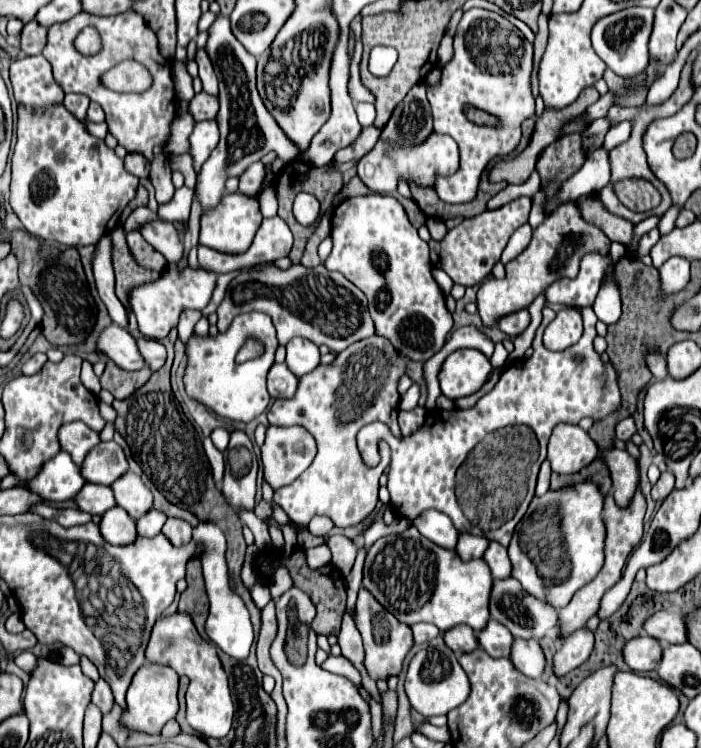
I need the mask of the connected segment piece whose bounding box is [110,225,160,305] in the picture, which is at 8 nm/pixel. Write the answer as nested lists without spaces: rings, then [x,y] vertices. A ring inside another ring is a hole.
[[[122,225],[112,229],[110,235],[112,235],[112,267],[114,267],[114,275],[116,275],[116,295],[126,305],[128,303],[126,295],[132,287],[156,281],[160,277],[160,273],[144,269],[134,261],[130,249],[126,245],[126,235],[124,235]]]

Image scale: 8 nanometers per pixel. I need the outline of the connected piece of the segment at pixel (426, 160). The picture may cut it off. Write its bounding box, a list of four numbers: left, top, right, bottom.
[358,133,458,193]

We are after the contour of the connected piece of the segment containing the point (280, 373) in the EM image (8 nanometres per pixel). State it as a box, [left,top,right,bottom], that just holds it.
[268,363,298,399]

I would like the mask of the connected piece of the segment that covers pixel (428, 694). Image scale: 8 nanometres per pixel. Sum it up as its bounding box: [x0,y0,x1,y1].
[404,645,470,717]

